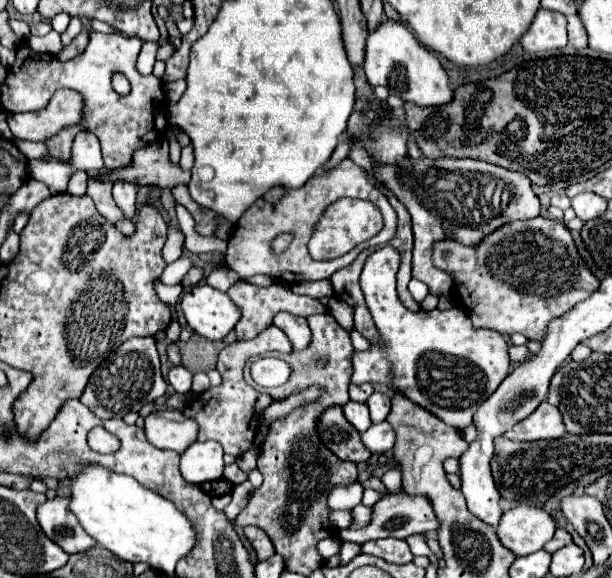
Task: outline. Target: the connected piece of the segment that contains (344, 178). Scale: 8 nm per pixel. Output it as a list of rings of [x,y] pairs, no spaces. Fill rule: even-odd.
[[[342,160],[342,164],[338,164],[338,168],[334,168],[334,172],[326,172],[326,174],[318,174],[314,178],[308,180],[308,184],[304,184],[302,188],[288,188],[286,194],[276,202],[270,204],[266,200],[256,200],[236,224],[232,238],[228,240],[228,250],[226,250],[226,264],[240,274],[240,278],[250,278],[254,274],[268,274],[278,282],[286,282],[286,284],[294,284],[294,282],[302,282],[302,280],[324,280],[330,278],[336,270],[348,266],[364,248],[370,246],[380,246],[392,240],[396,232],[396,212],[390,206],[388,198],[370,184],[370,180],[366,178],[364,170],[354,166],[352,160]],[[340,198],[362,198],[362,200],[370,200],[372,204],[376,204],[382,210],[384,216],[384,228],[382,234],[376,234],[372,240],[356,246],[356,250],[348,252],[346,256],[334,258],[334,260],[314,260],[308,252],[308,238],[314,232],[316,222],[320,220],[322,212],[325,211],[332,202],[340,200]],[[280,234],[292,234],[294,240],[290,242],[290,246],[280,252],[274,254],[272,252],[272,240]]]

